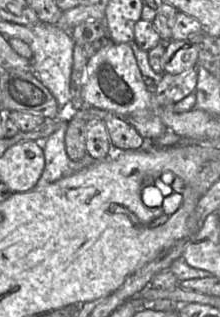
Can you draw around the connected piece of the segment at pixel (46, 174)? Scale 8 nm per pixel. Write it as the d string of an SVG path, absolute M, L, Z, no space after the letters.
M60 121L59 128L53 132L46 141L41 142L40 146L44 150L45 155L45 168L34 189L42 189L95 162L95 159L90 155L86 155L79 161L74 161L68 156L65 146L67 126L67 121Z

